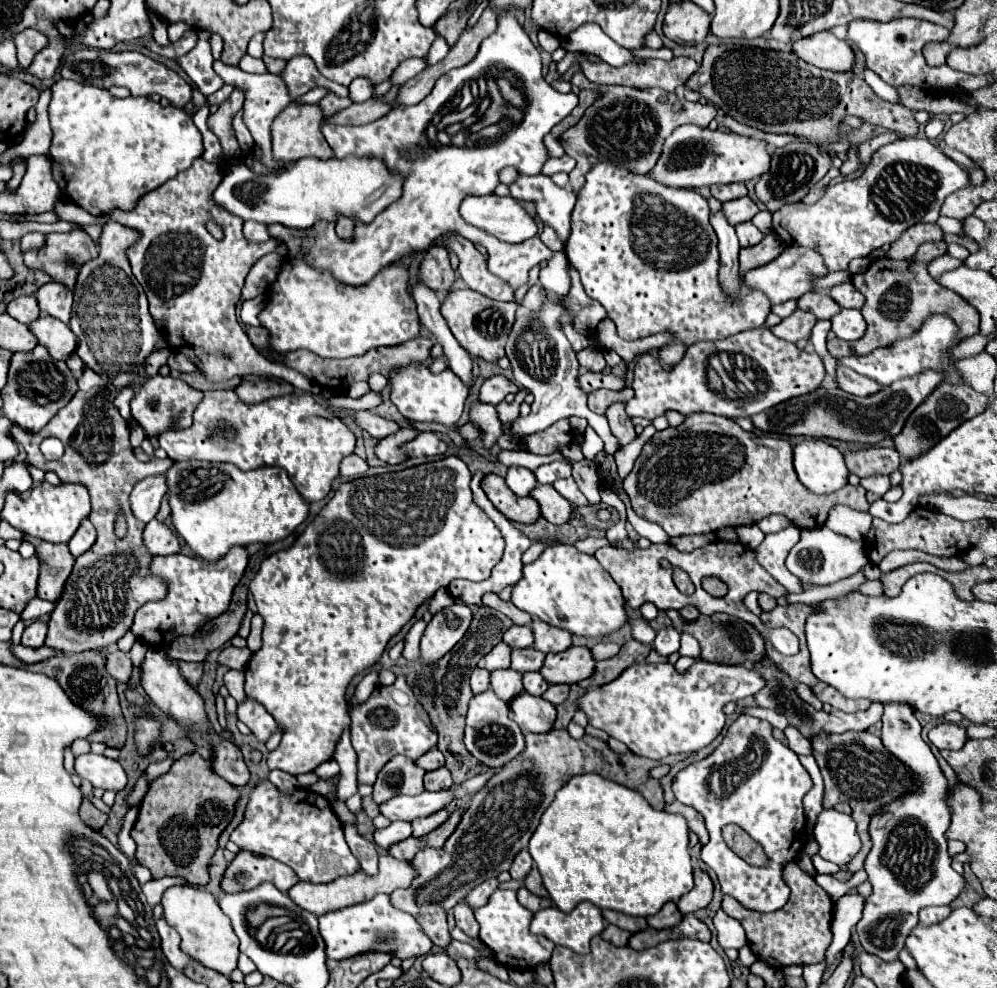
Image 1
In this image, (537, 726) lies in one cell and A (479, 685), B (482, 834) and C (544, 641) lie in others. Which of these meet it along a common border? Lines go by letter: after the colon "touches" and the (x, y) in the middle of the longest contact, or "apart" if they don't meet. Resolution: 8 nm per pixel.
A: apart
B: touches (539, 733)
C: apart

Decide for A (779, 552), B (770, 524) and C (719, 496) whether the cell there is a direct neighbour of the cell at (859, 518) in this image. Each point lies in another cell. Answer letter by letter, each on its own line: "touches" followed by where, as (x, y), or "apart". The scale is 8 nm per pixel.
A: apart
B: apart
C: touches (845, 506)

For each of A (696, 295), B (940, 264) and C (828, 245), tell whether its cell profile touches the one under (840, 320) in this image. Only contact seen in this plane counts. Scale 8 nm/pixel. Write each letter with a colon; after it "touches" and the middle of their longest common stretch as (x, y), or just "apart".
A: apart
B: apart
C: apart

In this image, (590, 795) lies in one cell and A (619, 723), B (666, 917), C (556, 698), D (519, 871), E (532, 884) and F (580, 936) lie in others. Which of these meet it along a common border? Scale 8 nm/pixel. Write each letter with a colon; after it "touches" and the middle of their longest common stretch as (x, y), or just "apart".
A: apart
B: touches (661, 907)
C: apart
D: touches (530, 856)
E: touches (541, 879)
F: touches (577, 905)

